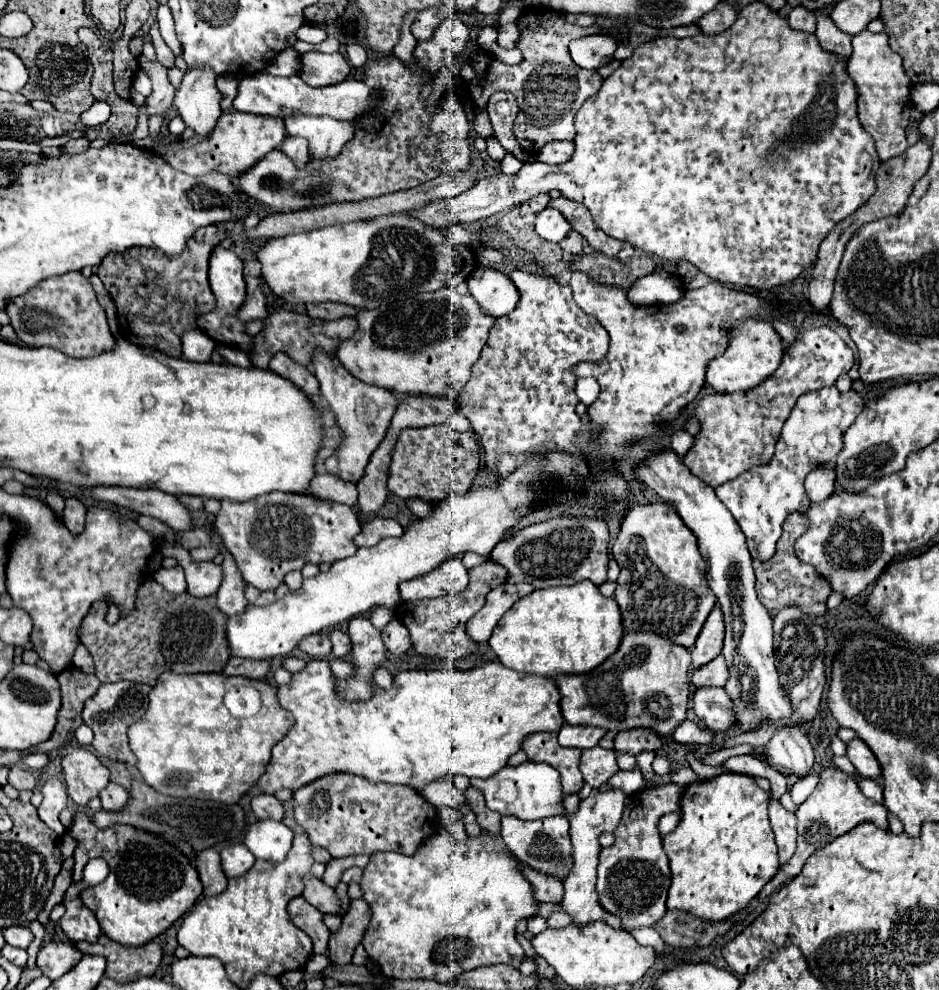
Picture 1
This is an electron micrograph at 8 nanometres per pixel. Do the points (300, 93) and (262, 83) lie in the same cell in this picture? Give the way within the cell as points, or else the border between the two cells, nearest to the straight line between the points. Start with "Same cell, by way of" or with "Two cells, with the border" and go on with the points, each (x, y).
Same cell, by way of (300, 94), (275, 95)

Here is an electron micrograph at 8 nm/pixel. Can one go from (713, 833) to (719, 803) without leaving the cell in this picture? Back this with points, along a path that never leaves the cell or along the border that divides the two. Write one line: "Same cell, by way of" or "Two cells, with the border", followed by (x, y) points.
Same cell, by way of (716, 820)

